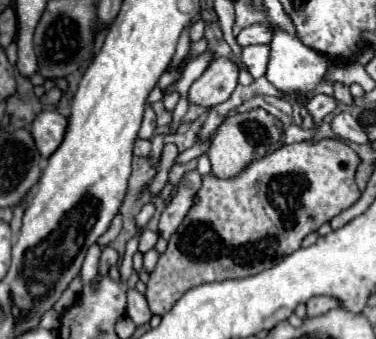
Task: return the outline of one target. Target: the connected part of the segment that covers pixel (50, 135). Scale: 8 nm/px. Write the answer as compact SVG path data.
M42 111L32 123L30 133L38 145L42 157L50 157L62 143L66 131L66 117L56 111Z

